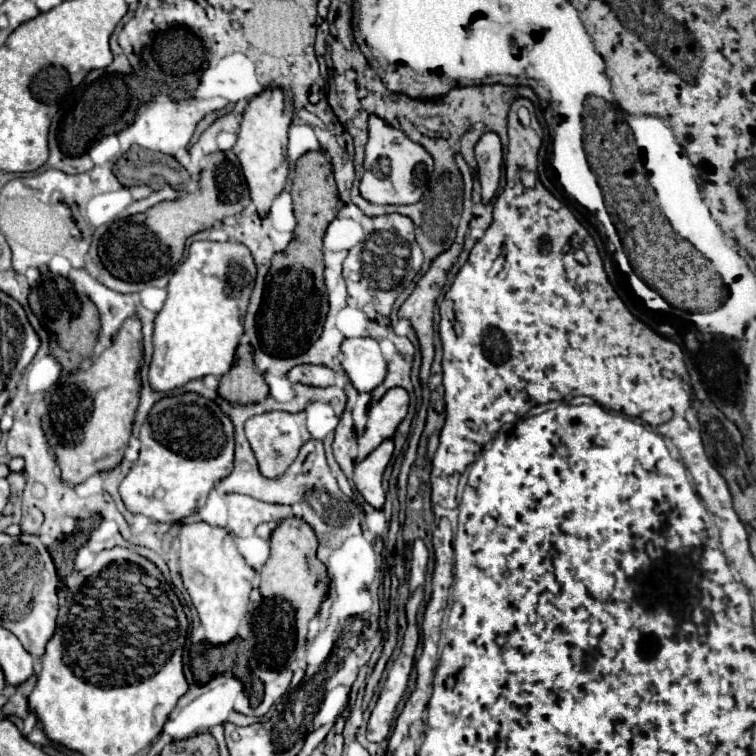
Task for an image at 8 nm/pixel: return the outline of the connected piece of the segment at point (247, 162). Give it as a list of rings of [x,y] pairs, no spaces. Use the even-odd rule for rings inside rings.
[[[271,88],[255,96],[245,108],[241,120],[241,130],[233,146],[233,152],[241,162],[241,170],[249,186],[249,196],[257,208],[259,218],[265,218],[269,214],[271,202],[283,192],[287,182],[287,174],[289,174],[287,130],[291,120],[293,120],[293,112],[289,106],[285,106],[285,96],[281,88]]]

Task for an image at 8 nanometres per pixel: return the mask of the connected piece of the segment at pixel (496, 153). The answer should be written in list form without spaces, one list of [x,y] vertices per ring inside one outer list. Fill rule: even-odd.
[[[485,132],[477,146],[475,146],[475,158],[479,164],[479,180],[481,180],[481,198],[483,202],[489,202],[499,186],[501,178],[501,166],[503,166],[503,150],[501,140],[495,132]]]

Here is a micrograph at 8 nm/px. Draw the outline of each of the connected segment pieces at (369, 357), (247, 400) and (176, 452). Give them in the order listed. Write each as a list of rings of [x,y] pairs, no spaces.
[[[345,338],[341,344],[341,366],[357,392],[373,392],[385,378],[387,364],[373,338]]]
[[[241,344],[235,352],[233,368],[219,380],[219,396],[235,404],[255,404],[269,396],[269,386],[253,364],[253,350]]]
[[[193,392],[159,400],[143,422],[139,460],[119,486],[123,504],[153,522],[181,522],[203,508],[215,482],[233,470],[233,424],[221,408]]]

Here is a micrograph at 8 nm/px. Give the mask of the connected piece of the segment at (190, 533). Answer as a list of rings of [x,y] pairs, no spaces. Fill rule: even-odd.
[[[195,522],[195,524],[183,524],[181,532],[179,532],[179,542],[181,542],[181,550],[179,550],[179,566],[181,566],[181,580],[185,590],[191,596],[193,606],[197,608],[201,626],[205,628],[205,640],[211,646],[223,646],[227,642],[231,642],[237,636],[237,628],[241,624],[241,620],[247,614],[247,606],[249,606],[249,594],[251,594],[251,584],[255,578],[255,570],[251,566],[247,566],[247,562],[243,560],[243,556],[237,550],[235,540],[231,538],[231,534],[225,528],[213,528],[205,522]]]

